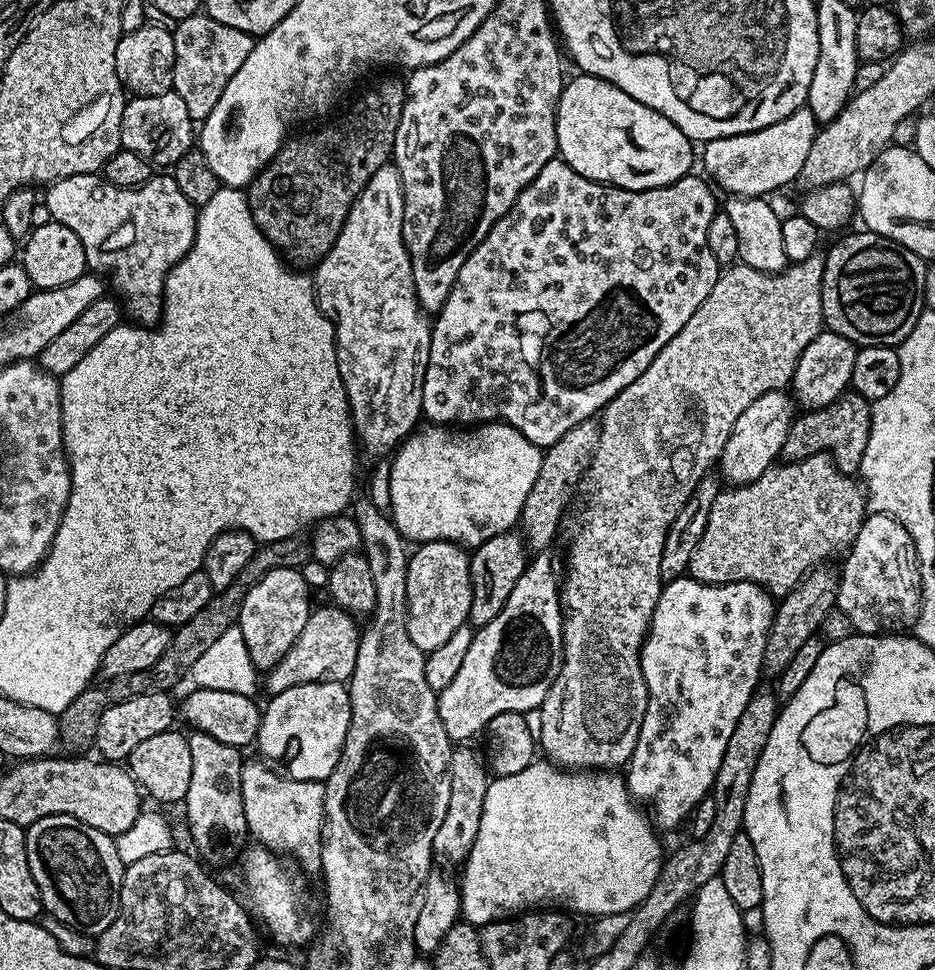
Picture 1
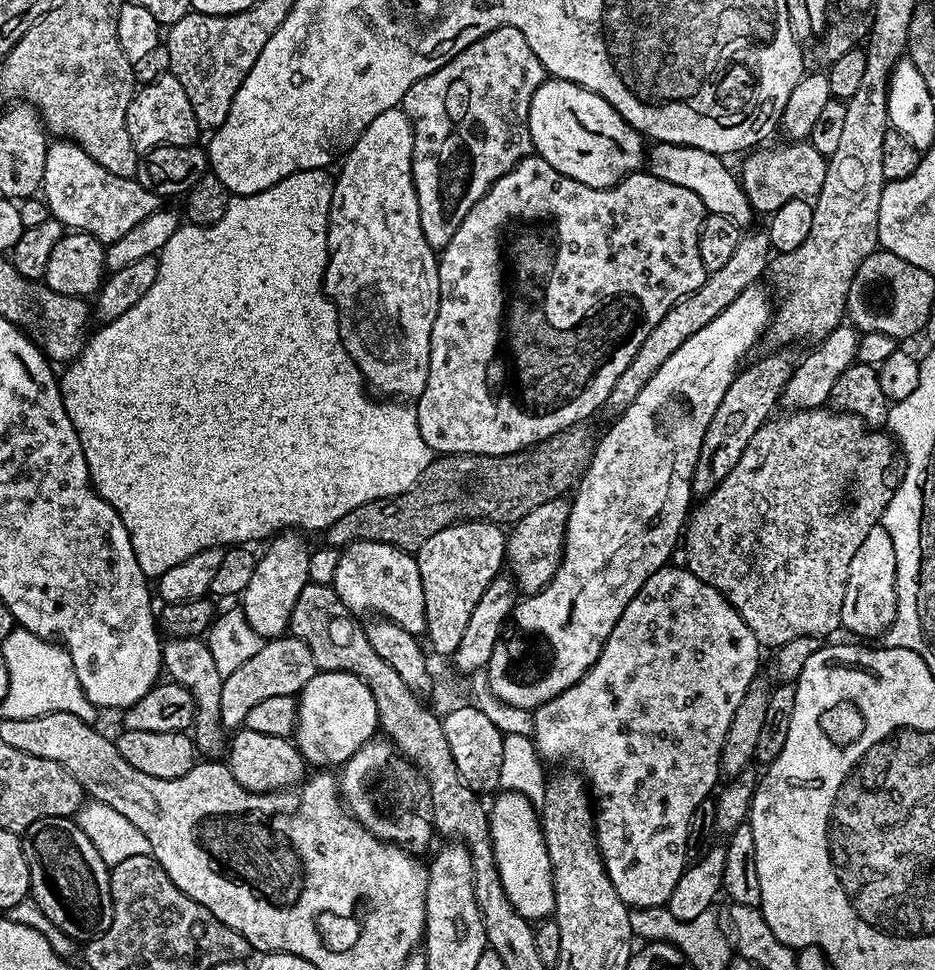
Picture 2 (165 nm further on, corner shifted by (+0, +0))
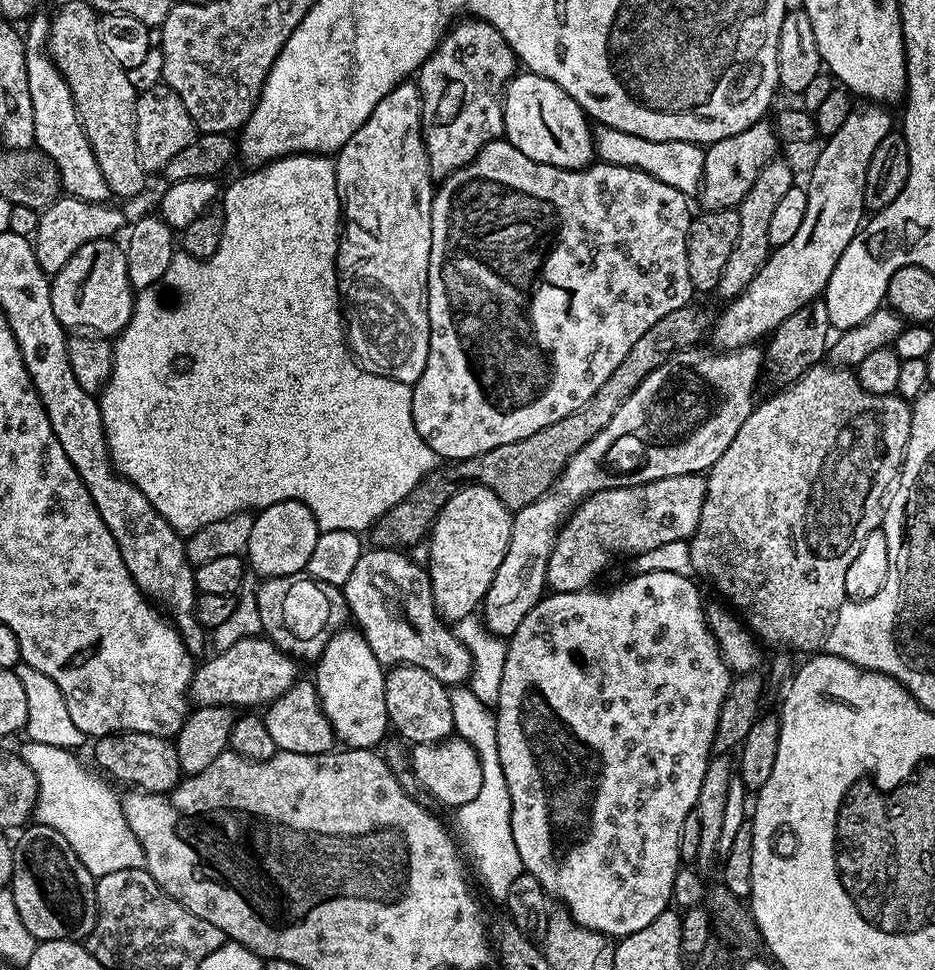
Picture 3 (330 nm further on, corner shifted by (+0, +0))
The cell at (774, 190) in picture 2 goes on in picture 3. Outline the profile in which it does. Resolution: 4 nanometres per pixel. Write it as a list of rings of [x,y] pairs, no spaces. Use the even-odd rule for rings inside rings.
[[[757,122],[742,134],[722,138],[707,145],[704,153],[704,178],[698,189],[700,208],[705,212],[717,212],[723,208],[736,208],[750,194],[750,188],[764,169],[764,165],[777,155],[778,137],[773,125],[768,122]]]

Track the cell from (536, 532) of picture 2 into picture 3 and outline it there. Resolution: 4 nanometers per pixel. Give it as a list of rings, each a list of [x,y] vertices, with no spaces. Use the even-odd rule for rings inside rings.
[[[693,474],[652,480],[648,484],[635,484],[633,488],[607,488],[585,496],[582,503],[572,509],[564,527],[556,535],[556,545],[548,563],[547,587],[552,592],[583,592],[595,585],[592,583],[607,570],[608,563],[615,556],[636,558],[670,542],[691,541],[702,518],[707,489],[707,479],[703,475]]]

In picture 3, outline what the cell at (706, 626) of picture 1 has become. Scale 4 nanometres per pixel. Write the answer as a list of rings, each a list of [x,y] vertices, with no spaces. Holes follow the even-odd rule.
[[[642,572],[632,574],[625,584],[620,584],[610,592],[596,592],[597,590],[585,590],[583,592],[552,592],[539,600],[522,618],[522,626],[507,641],[508,653],[506,654],[506,666],[502,666],[502,690],[498,690],[498,702],[494,706],[497,720],[497,744],[498,758],[501,760],[502,771],[506,778],[506,785],[510,792],[510,826],[513,828],[514,843],[518,846],[518,853],[524,863],[524,871],[534,874],[538,882],[542,882],[544,891],[553,901],[559,902],[568,909],[569,914],[583,927],[600,932],[609,938],[619,938],[634,934],[634,930],[642,930],[642,926],[650,926],[658,914],[669,911],[673,903],[672,891],[676,872],[682,868],[679,856],[680,835],[682,834],[683,820],[695,809],[698,802],[698,790],[702,790],[702,778],[706,778],[708,762],[713,755],[712,743],[718,726],[718,714],[722,710],[722,702],[730,690],[734,673],[729,667],[715,634],[708,628],[705,601],[700,601],[700,592],[692,585],[693,581],[682,574],[670,574],[669,572]]]

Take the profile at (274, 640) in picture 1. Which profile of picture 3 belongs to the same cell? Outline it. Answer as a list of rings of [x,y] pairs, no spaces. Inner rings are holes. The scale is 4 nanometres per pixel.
[[[283,500],[274,506],[266,506],[255,513],[254,530],[250,530],[246,553],[247,563],[260,578],[303,573],[310,562],[314,542],[318,542],[320,534],[314,514],[302,502]]]

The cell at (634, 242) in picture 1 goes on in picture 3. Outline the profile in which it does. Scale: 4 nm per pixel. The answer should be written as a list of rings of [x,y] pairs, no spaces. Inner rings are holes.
[[[507,138],[491,140],[469,164],[443,177],[432,197],[432,237],[430,238],[430,266],[428,267],[430,350],[426,354],[426,366],[422,370],[422,378],[418,378],[418,382],[411,385],[414,426],[418,430],[418,434],[422,434],[426,446],[430,446],[430,450],[434,450],[437,457],[444,459],[445,456],[448,462],[469,460],[478,454],[486,454],[486,450],[494,450],[494,446],[506,446],[506,442],[518,442],[522,438],[530,438],[530,434],[538,434],[538,430],[542,430],[546,426],[574,414],[582,406],[586,406],[586,402],[590,402],[590,398],[594,398],[594,394],[598,394],[602,382],[606,382],[606,378],[610,378],[610,374],[614,374],[614,370],[618,370],[622,358],[626,358],[626,354],[630,354],[630,346],[634,346],[634,342],[638,342],[638,338],[642,338],[642,334],[646,334],[646,330],[650,330],[650,326],[654,326],[654,322],[658,322],[658,318],[666,318],[666,314],[670,314],[670,310],[678,310],[683,304],[687,304],[693,299],[694,289],[690,282],[690,272],[686,262],[686,246],[694,212],[688,209],[688,204],[690,204],[689,197],[685,196],[683,192],[674,190],[674,186],[666,186],[666,182],[637,168],[614,166],[603,162],[593,162],[586,168],[550,166],[542,162],[534,162],[534,158],[526,158],[526,154],[522,154],[522,150],[514,147]]]

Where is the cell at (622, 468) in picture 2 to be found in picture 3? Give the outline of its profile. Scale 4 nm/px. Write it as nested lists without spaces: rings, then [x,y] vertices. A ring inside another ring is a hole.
[[[876,102],[865,104],[865,108],[857,107],[850,118],[842,122],[842,130],[838,130],[838,134],[823,141],[824,149],[817,154],[812,173],[806,181],[808,197],[802,227],[794,233],[790,242],[772,249],[772,255],[762,270],[758,270],[750,286],[746,286],[743,294],[725,307],[728,309],[721,316],[715,317],[710,340],[717,349],[755,345],[760,342],[756,340],[763,341],[775,332],[779,324],[794,314],[794,310],[823,297],[830,274],[834,274],[834,266],[838,266],[838,258],[842,258],[842,250],[850,246],[865,223],[864,191],[870,158],[874,158],[878,142],[882,142],[882,138],[886,138],[886,134],[894,128],[891,114],[884,109],[887,107]]]

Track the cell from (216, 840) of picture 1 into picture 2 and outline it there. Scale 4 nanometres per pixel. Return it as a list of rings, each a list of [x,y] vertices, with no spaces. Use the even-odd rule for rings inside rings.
[[[173,636],[162,644],[162,668],[167,679],[173,684],[180,684],[194,698],[196,723],[190,729],[196,751],[201,757],[216,758],[225,751],[226,729],[220,722],[220,703],[222,702],[222,682],[224,677],[218,674],[218,666],[210,655],[207,639],[198,636]]]

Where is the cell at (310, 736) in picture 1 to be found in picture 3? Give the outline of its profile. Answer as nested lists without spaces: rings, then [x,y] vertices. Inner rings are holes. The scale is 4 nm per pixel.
[[[352,626],[337,632],[319,660],[315,661],[314,668],[314,683],[320,705],[337,741],[344,748],[375,749],[376,743],[383,738],[384,731],[389,731],[390,728],[384,693],[386,668],[366,642],[364,633]]]

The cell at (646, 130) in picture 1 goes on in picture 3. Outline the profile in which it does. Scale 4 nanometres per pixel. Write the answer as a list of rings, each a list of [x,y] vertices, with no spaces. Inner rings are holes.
[[[524,70],[509,80],[504,90],[504,136],[526,158],[559,168],[586,168],[596,156],[588,113],[556,81],[542,78],[538,72]]]

